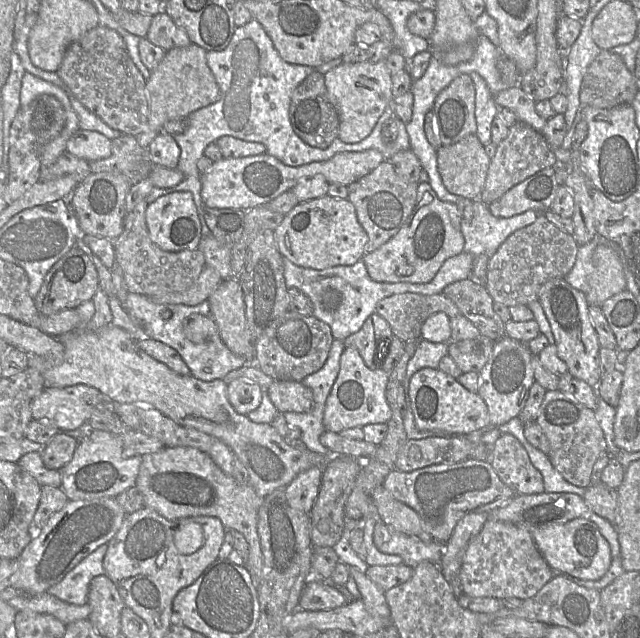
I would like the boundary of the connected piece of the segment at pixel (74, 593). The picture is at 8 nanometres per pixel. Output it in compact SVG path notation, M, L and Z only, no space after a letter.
M103 544L85 557L56 585L48 589L48 593L74 605L87 603L91 580L105 574L103 559L108 545Z

